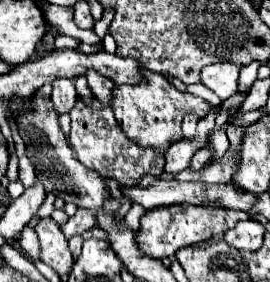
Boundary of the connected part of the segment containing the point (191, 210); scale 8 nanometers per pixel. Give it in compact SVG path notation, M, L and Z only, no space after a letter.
M169 205L161 209L151 209L141 219L141 229L137 231L137 243L145 255L153 259L167 259L167 257L173 257L181 247L207 241L217 233L225 233L233 229L237 221L245 221L245 219L249 219L249 213L221 209L215 205L201 205L201 207Z

